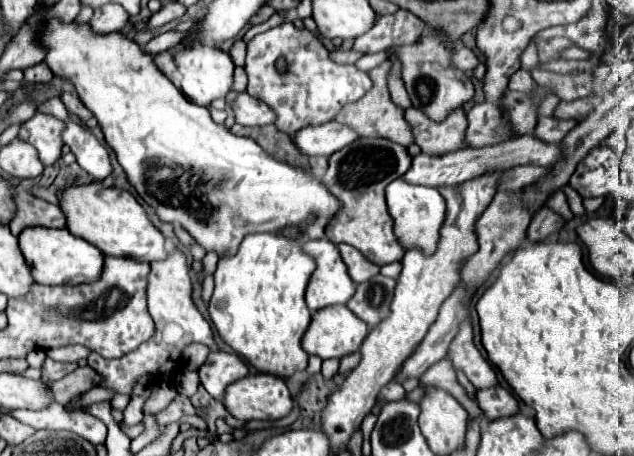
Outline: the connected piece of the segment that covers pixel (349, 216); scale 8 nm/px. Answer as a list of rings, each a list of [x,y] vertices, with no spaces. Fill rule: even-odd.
[[[362,137],[356,143],[336,151],[330,157],[330,165],[326,175],[322,177],[324,187],[336,199],[340,199],[340,211],[332,217],[332,223],[326,227],[326,239],[332,243],[348,243],[356,247],[362,255],[366,255],[376,265],[386,265],[392,261],[400,261],[404,257],[404,249],[398,245],[392,231],[392,217],[386,211],[384,187],[394,179],[404,175],[410,169],[410,153],[388,139],[368,139]]]

